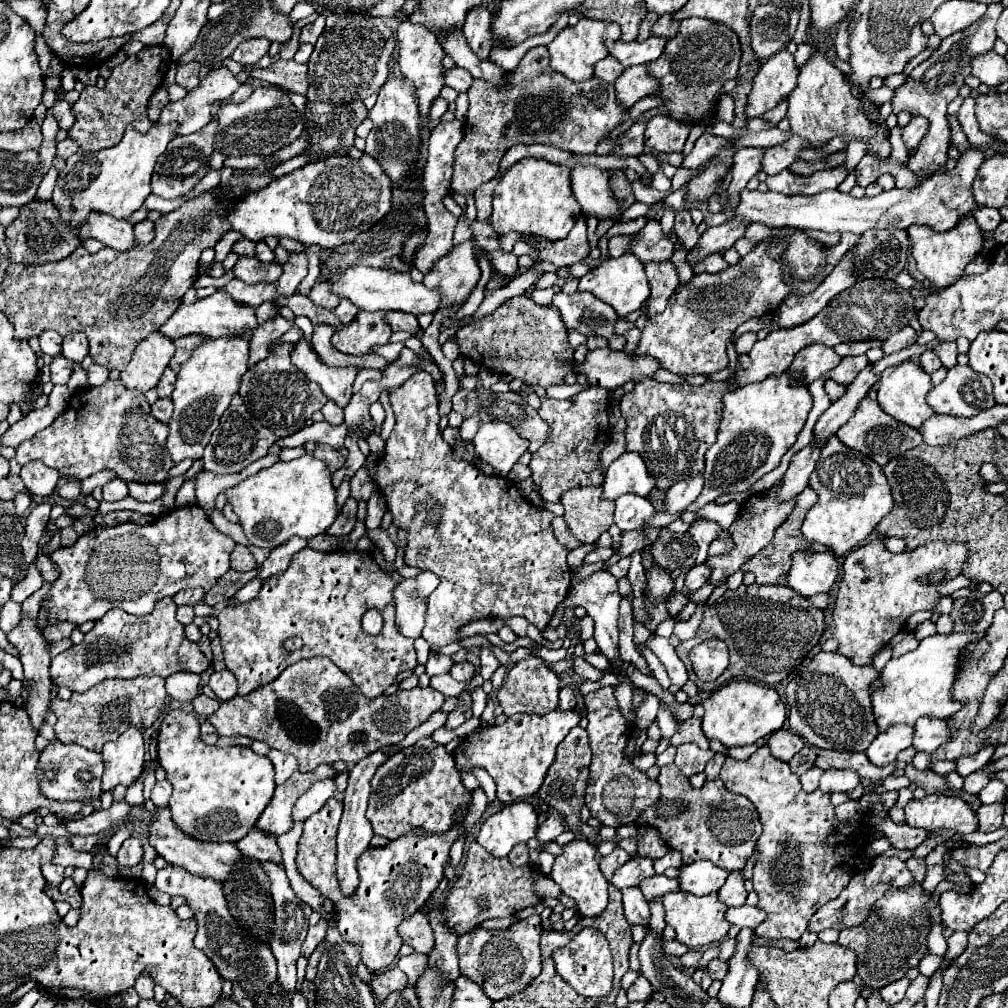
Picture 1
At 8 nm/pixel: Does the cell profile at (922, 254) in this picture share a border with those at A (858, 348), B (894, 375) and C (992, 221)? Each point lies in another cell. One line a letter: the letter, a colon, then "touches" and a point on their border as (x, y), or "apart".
A: apart
B: apart
C: touches (977, 223)

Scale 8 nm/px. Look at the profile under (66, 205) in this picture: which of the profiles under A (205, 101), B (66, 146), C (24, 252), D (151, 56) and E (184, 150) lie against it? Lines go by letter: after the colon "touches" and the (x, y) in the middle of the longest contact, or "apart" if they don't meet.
A: touches (169, 123)
B: touches (72, 154)
C: touches (61, 221)
D: touches (120, 140)
E: touches (155, 163)

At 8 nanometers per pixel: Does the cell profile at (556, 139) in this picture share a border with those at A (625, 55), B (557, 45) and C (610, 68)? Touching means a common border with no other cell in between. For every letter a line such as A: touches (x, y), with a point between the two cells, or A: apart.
A: apart
B: touches (560, 72)
C: touches (603, 80)

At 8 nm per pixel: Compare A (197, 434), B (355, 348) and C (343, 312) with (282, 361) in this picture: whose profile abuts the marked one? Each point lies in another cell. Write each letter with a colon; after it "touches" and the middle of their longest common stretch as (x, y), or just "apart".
A: touches (241, 379)
B: apart
C: apart

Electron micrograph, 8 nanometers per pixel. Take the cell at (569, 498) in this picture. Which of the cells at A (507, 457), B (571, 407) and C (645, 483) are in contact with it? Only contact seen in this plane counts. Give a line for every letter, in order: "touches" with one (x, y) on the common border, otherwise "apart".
A: apart
B: touches (579, 486)
C: touches (603, 497)

